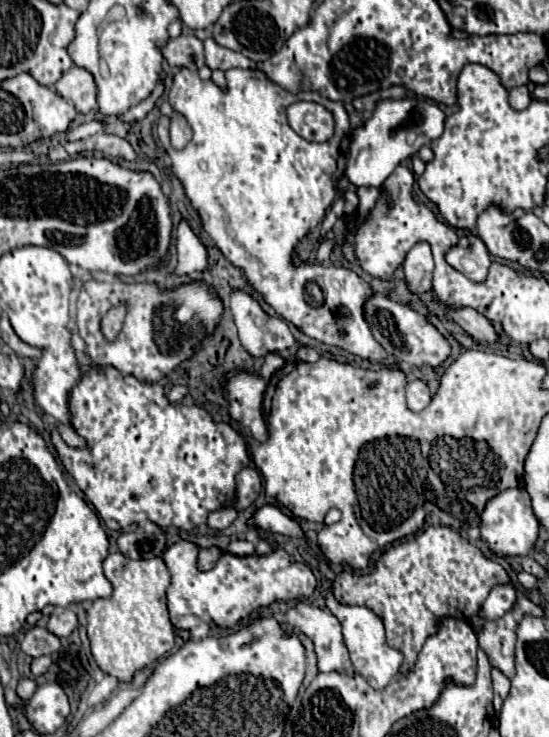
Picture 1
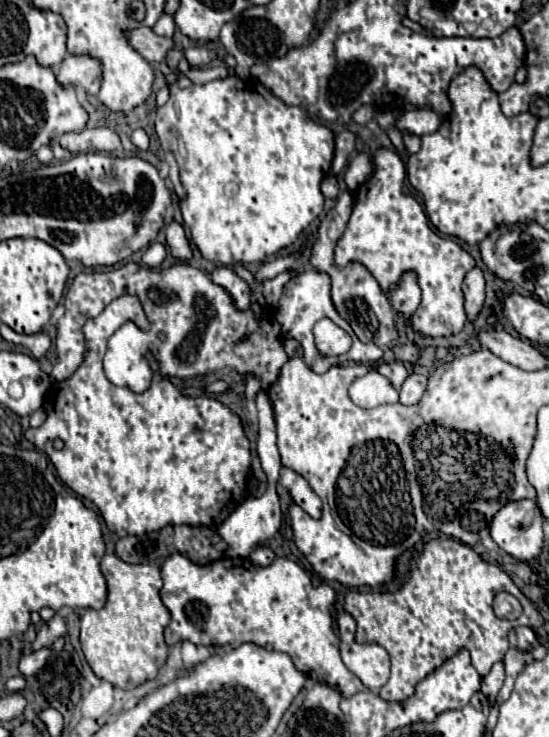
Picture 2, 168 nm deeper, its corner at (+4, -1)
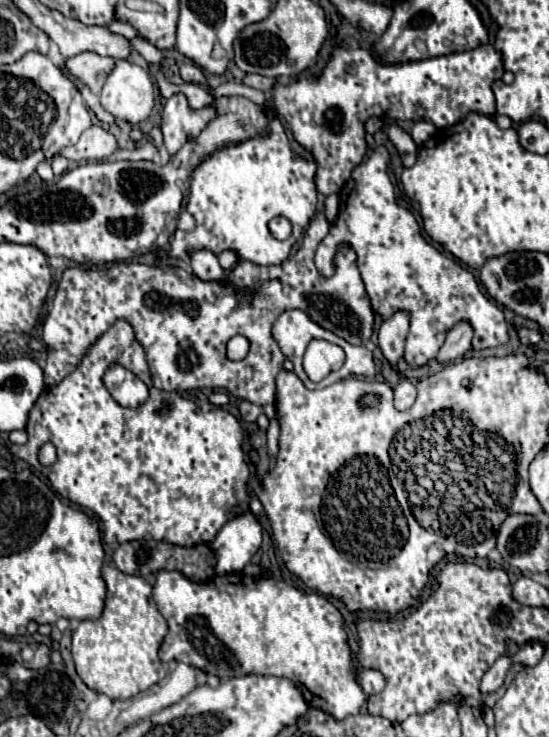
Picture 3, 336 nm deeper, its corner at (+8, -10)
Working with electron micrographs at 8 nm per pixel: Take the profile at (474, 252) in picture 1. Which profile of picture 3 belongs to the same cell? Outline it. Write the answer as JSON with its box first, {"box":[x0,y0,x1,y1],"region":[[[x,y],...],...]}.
{"box":[436,322,472,364],"region":[[[460,322],[458,326],[454,326],[448,336],[446,336],[446,342],[442,344],[440,352],[436,354],[436,360],[440,364],[446,364],[446,362],[454,362],[462,356],[466,356],[470,350],[472,350],[472,326],[468,322]]]}

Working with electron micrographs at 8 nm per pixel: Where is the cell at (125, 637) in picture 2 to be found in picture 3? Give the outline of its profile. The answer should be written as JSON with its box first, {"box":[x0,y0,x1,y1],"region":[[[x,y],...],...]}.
{"box":[72,566,168,700],"region":[[[104,566],[102,576],[108,588],[104,612],[96,620],[82,620],[80,626],[72,632],[72,658],[76,664],[78,676],[90,690],[106,694],[112,700],[128,700],[148,690],[150,686],[158,684],[166,676],[166,670],[158,658],[158,648],[168,632],[168,624],[164,616],[158,612],[158,608],[154,606],[152,586],[142,576],[122,574],[116,566]]]}

